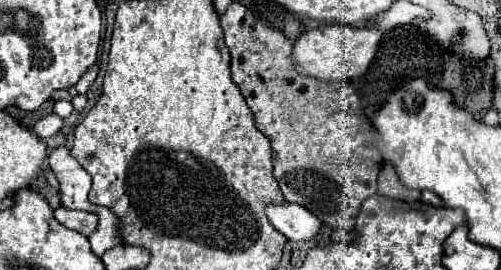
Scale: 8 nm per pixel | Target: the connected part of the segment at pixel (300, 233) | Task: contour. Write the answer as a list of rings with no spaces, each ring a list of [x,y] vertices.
[[[294,203],[268,205],[266,215],[274,229],[280,231],[288,241],[310,241],[322,227],[322,221],[316,215]]]

